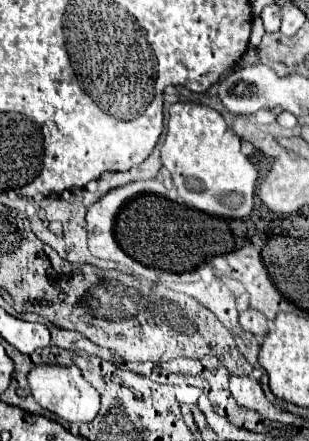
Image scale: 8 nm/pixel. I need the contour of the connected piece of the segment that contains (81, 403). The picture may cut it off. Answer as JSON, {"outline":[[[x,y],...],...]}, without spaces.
{"outline":[[[37,364],[29,370],[27,384],[35,402],[70,423],[91,422],[99,412],[99,392],[81,376],[81,370],[77,366]]]}

